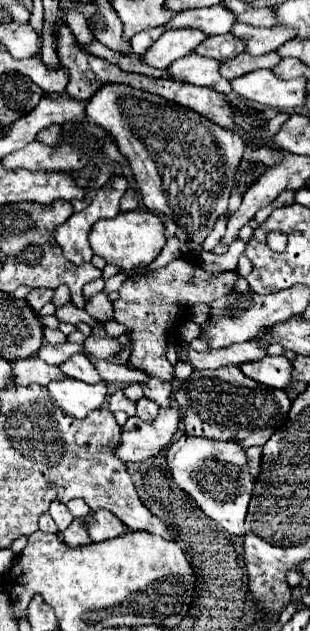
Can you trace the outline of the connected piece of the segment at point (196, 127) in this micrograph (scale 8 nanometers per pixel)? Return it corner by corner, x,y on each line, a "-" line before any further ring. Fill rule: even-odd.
118,83
102,85
88,99
86,117
110,131
130,161
144,205
152,213
168,215
194,243
202,243
228,209
236,167
244,155
242,137
164,97

